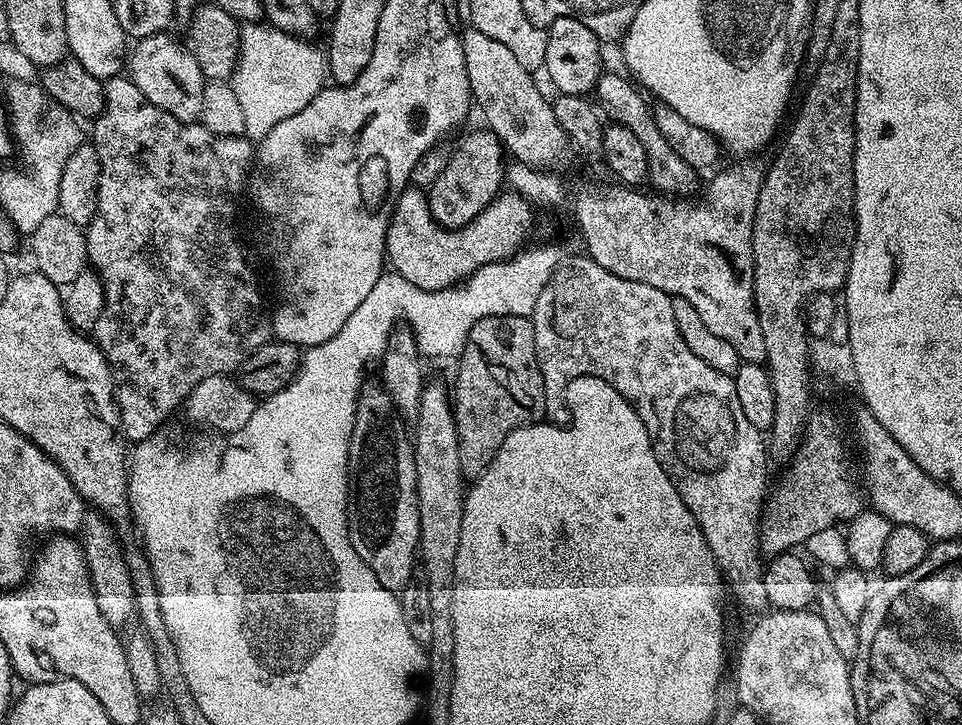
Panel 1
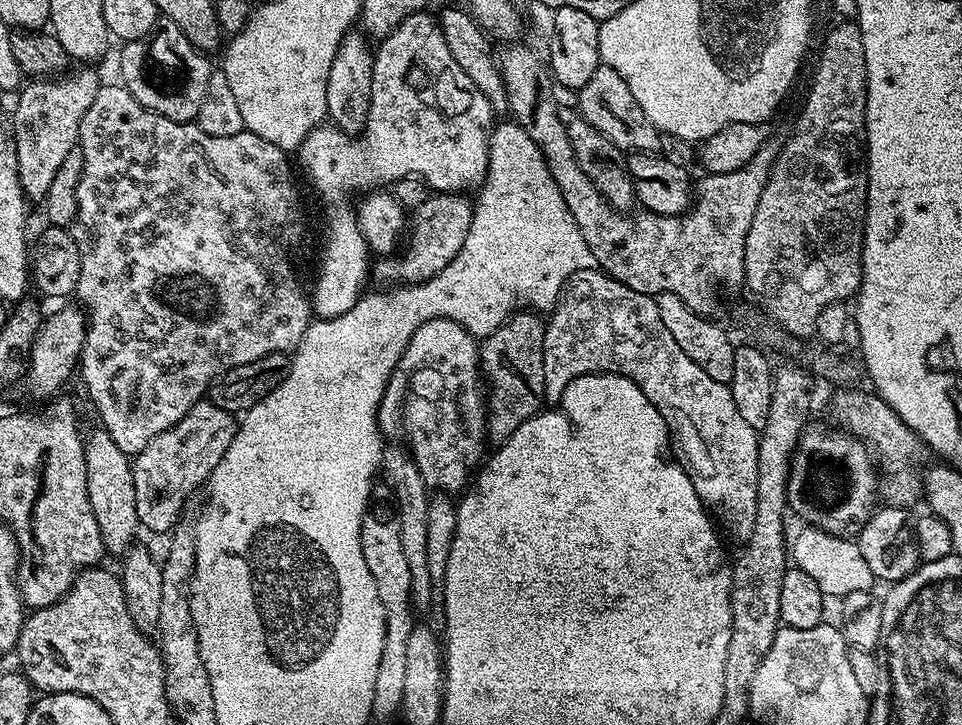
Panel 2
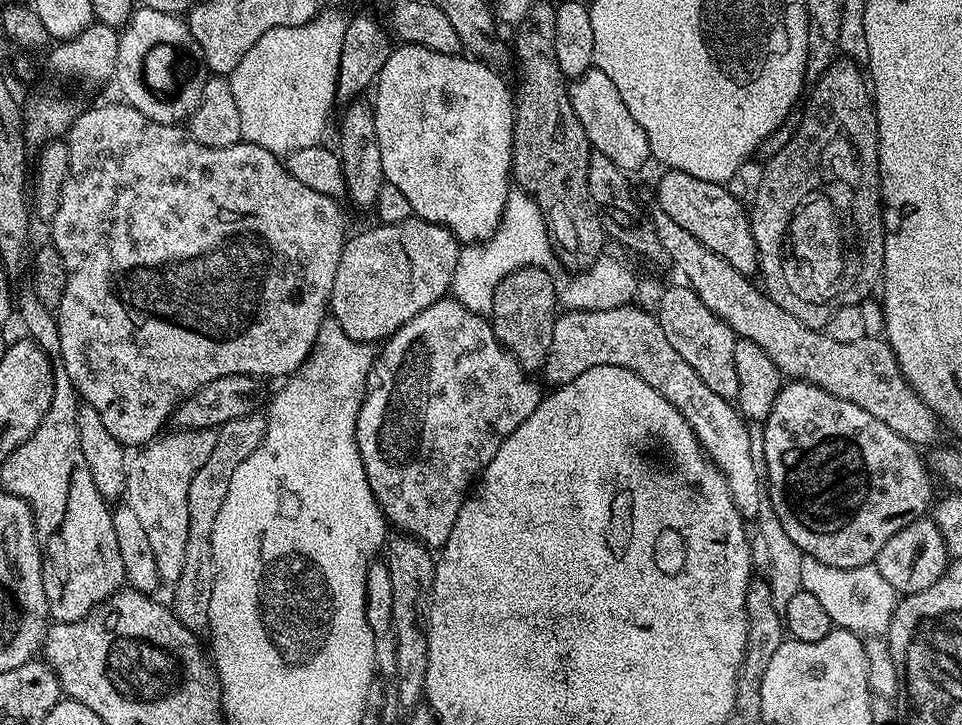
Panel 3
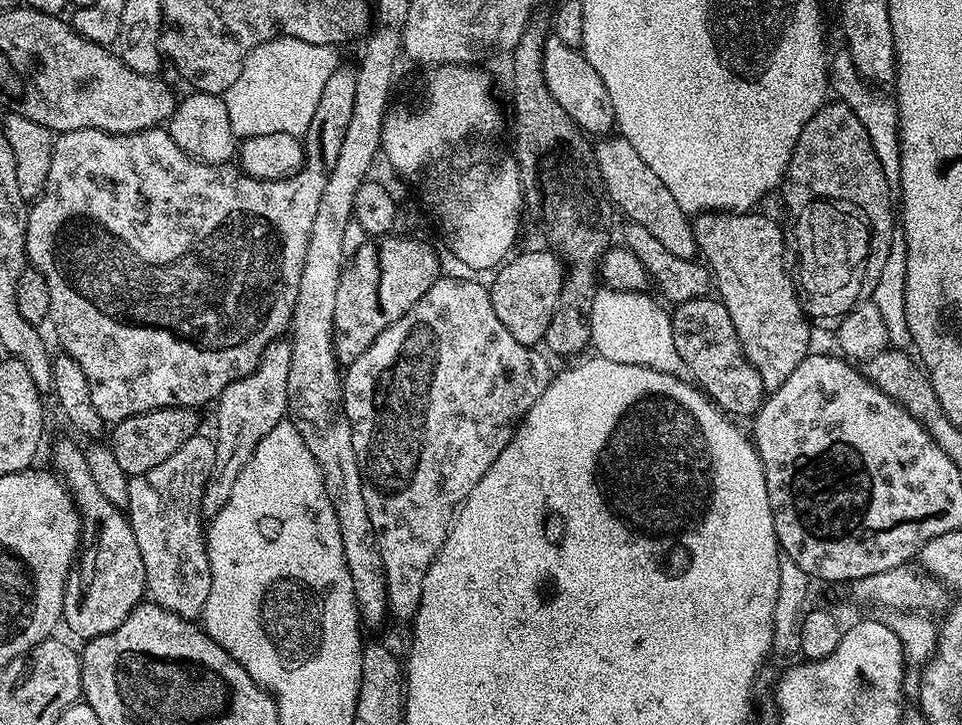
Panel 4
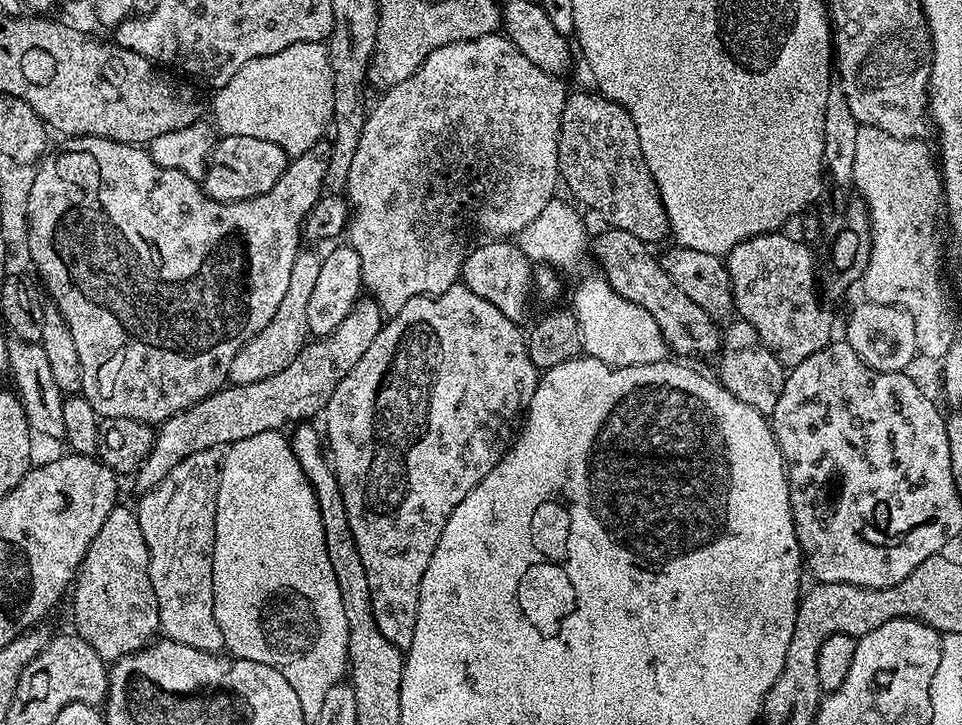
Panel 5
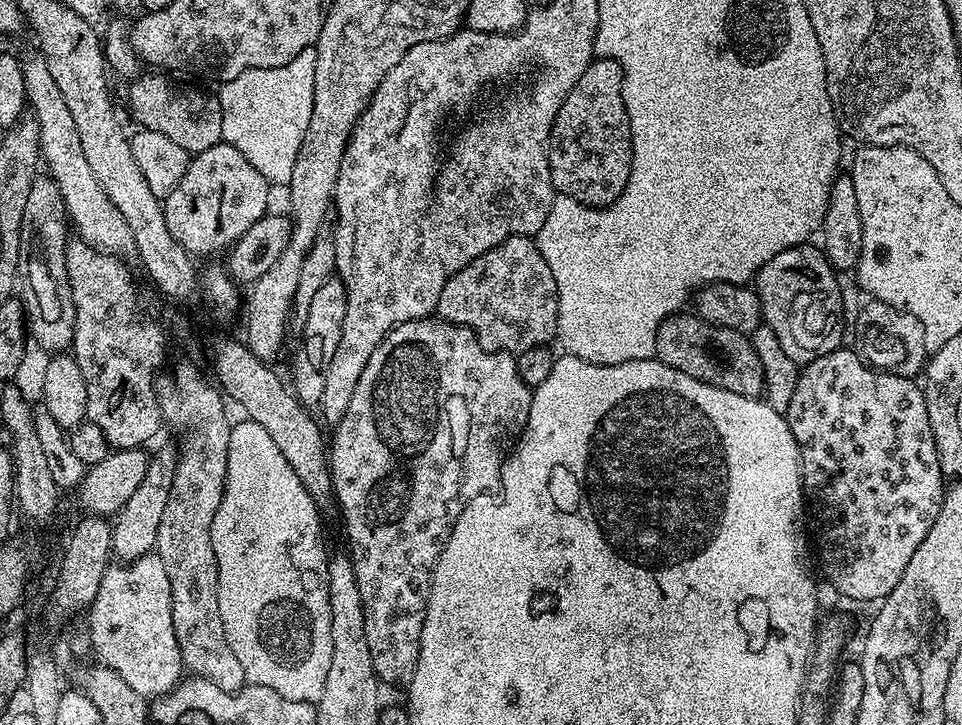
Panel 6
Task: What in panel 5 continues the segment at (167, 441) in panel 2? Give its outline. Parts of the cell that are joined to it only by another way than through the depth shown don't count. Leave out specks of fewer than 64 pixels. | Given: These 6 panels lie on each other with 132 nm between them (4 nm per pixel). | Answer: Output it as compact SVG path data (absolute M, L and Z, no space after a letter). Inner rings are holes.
M207 448L184 459L182 470L169 474L157 488L139 497L140 508L135 509L142 526L142 538L148 547L148 569L154 594L158 598L160 632L167 639L194 646L194 650L219 653L224 648L222 630L214 618L212 575L214 574L214 534L216 533L216 503L220 485L220 448Z

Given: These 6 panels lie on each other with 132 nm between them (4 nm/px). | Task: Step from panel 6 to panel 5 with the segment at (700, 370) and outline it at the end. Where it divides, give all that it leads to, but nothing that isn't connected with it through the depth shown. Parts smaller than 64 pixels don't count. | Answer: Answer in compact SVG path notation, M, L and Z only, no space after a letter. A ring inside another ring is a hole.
M605 227L604 232L595 233L594 240L600 243L600 248L608 252L608 273L606 279L613 292L622 298L626 298L639 308L644 308L652 315L653 323L660 327L660 333L664 335L664 343L669 349L677 352L677 357L702 356L710 352L715 353L719 347L718 328L714 326L713 317L709 316L698 302L690 302L678 286L666 274L659 259L654 255L645 241L634 238L634 234L626 234L626 230Z

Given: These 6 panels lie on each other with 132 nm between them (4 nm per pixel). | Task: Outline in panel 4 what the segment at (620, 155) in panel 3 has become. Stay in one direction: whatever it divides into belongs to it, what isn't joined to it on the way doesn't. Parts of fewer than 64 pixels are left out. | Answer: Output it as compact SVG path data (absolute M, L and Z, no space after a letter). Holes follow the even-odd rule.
M555 34L549 35L544 44L544 77L550 94L568 117L576 123L581 132L592 138L604 138L613 131L616 115L606 94L606 82L598 78L598 70L590 66L580 48L571 48L562 43ZM596 136L596 137L595 137Z

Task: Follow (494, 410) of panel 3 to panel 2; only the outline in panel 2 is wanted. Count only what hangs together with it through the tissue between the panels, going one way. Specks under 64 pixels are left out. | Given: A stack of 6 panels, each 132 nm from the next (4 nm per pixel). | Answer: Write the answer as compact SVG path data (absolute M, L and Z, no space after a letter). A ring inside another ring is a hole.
M443 318L427 320L410 338L384 387L379 427L385 433L395 428L404 431L421 478L429 489L444 494L459 493L469 483L468 471L485 455L486 396L480 393L482 373L477 352L477 337L460 324Z

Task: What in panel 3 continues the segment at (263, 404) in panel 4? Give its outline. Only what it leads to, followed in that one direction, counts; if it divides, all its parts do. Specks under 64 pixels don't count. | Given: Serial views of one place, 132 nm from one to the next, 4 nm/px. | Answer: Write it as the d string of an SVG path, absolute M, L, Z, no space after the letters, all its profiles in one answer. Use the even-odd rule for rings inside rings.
M252 411L249 416L234 418L215 429L216 441L210 458L194 474L190 482L188 495L188 513L190 526L186 530L186 554L182 558L182 574L178 574L175 584L171 585L172 600L170 607L173 614L186 626L186 630L197 634L208 631L208 611L210 610L210 594L214 590L216 581L216 567L214 566L214 550L212 549L212 535L214 522L222 510L222 502L226 502L226 490L230 490L230 478L234 478L234 470L242 462L254 454L256 447L262 442L264 431L268 429L268 421L259 411Z

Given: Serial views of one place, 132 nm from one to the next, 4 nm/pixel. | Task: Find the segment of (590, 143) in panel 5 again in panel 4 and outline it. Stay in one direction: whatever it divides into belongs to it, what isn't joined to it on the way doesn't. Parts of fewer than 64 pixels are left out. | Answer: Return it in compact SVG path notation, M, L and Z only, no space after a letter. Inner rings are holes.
M612 134L601 139L595 145L594 159L608 199L611 200L613 209L625 216L625 221L650 230L650 234L654 234L654 238L658 238L658 242L662 242L670 254L678 254L678 258L690 260L697 255L689 213L684 212L678 202L674 202L674 194L666 190L666 182L662 182L662 178L658 178L658 174L654 174L646 162L642 162L642 154L630 146L625 136Z

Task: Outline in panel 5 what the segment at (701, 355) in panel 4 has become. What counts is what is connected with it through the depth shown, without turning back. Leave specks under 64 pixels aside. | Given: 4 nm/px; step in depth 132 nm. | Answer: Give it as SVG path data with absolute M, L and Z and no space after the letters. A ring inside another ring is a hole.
M739 318L733 319L728 329L723 329L719 337L718 357L715 375L721 386L730 390L738 402L746 402L746 406L754 406L758 411L770 414L774 410L774 402L784 385L785 365L780 363L775 352L771 352L758 338L758 330L750 326L750 322Z

